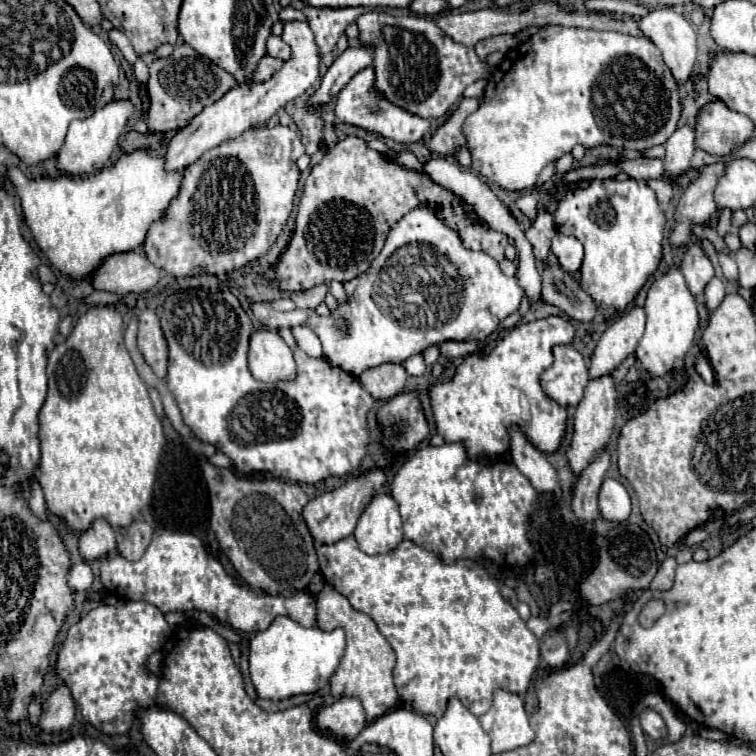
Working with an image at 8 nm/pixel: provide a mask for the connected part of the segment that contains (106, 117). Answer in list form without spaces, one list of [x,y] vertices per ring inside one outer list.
[[[121,98],[121,100],[111,100],[107,102],[103,108],[95,110],[89,118],[83,120],[75,120],[69,126],[67,138],[63,148],[59,150],[57,156],[57,166],[61,172],[67,174],[89,174],[89,172],[97,172],[105,166],[105,162],[111,158],[117,140],[127,132],[127,122],[133,116],[133,102],[129,98]]]

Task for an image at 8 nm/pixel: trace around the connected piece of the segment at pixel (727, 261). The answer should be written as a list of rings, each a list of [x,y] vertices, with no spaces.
[[[719,252],[719,264],[721,264],[721,270],[723,270],[723,274],[725,274],[725,278],[729,278],[729,282],[737,288],[737,290],[741,290],[741,286],[739,286],[739,274],[737,274],[737,264],[735,264],[735,260],[729,256],[729,254],[725,254],[725,252]]]

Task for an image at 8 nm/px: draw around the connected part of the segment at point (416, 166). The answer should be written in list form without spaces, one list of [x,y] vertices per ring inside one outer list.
[[[399,150],[395,152],[395,162],[399,162],[403,168],[409,168],[409,170],[417,170],[421,172],[423,170],[423,164],[417,160],[417,156],[411,152],[411,150]]]

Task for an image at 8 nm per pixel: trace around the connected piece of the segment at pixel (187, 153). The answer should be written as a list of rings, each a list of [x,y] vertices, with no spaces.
[[[287,22],[281,38],[283,38],[283,42],[287,42],[291,46],[291,56],[287,60],[283,60],[283,66],[267,82],[235,86],[221,100],[217,100],[215,104],[207,106],[201,114],[197,114],[191,120],[191,124],[187,124],[183,130],[179,130],[171,138],[167,152],[165,152],[169,170],[183,170],[185,166],[197,162],[203,152],[207,152],[231,138],[237,138],[239,134],[243,134],[255,126],[265,124],[279,108],[283,108],[287,102],[301,96],[305,90],[309,90],[313,86],[313,82],[319,76],[321,54],[319,54],[319,46],[315,42],[315,36],[313,36],[309,24],[307,22]]]

